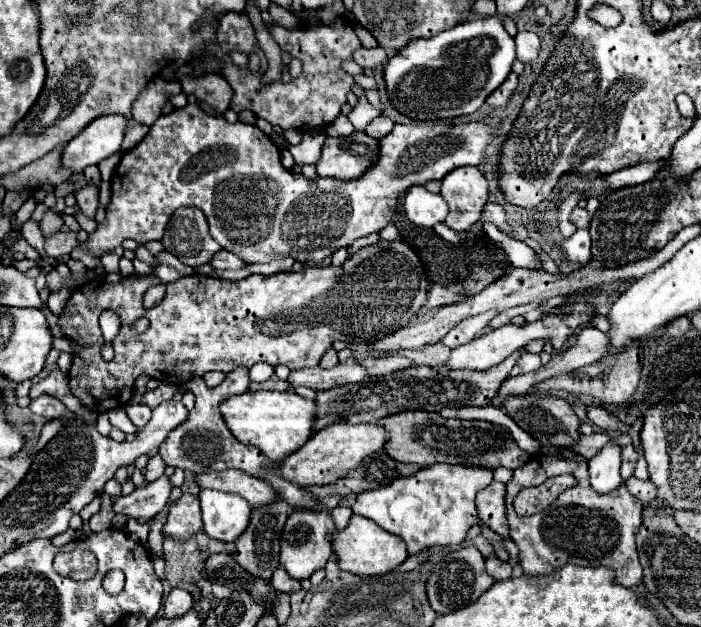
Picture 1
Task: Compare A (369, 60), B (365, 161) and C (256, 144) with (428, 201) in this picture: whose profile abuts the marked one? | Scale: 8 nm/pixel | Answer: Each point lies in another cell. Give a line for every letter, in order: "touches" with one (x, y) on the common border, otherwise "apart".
A: apart
B: apart
C: touches (408, 189)

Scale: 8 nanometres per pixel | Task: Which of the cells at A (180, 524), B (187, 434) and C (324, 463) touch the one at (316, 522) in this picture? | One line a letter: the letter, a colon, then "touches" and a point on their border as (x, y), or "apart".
A: apart
B: touches (309, 508)
C: apart

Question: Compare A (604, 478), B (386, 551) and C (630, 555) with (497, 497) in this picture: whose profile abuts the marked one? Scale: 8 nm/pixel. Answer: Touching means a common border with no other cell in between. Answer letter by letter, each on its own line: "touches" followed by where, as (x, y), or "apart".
A: apart
B: apart
C: touches (506, 512)

